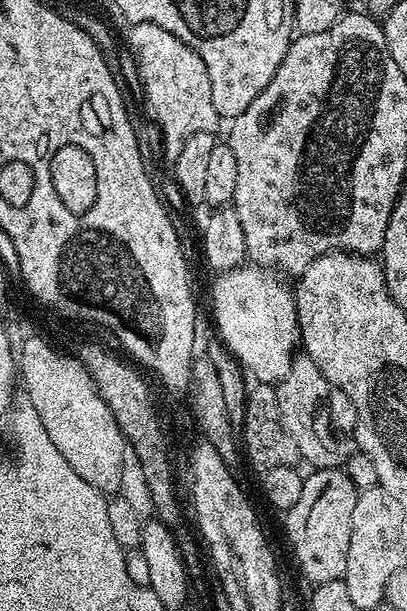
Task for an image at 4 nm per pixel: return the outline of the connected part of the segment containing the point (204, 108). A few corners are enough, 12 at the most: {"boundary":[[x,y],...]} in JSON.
{"boundary":[[160,25],[126,43],[167,160],[215,133],[201,57]]}

